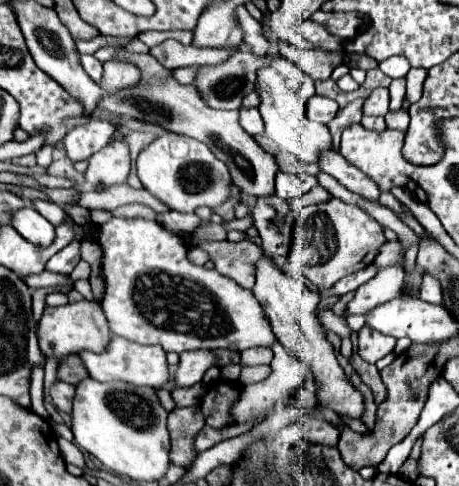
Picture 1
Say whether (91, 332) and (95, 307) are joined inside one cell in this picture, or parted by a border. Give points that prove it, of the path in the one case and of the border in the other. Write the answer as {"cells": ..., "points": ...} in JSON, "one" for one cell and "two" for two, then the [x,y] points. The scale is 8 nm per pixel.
{"cells":"one","points":[[88,327]]}

